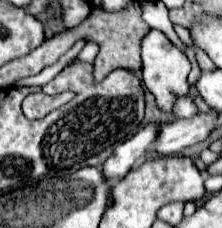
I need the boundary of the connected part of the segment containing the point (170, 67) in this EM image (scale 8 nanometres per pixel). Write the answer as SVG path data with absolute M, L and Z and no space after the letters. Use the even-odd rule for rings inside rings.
M149 30L141 40L141 58L143 58L143 84L145 88L157 98L157 106L165 112L171 112L173 100L179 94L189 94L189 82L187 76L191 72L191 62L187 56L171 44L165 34L159 30Z

